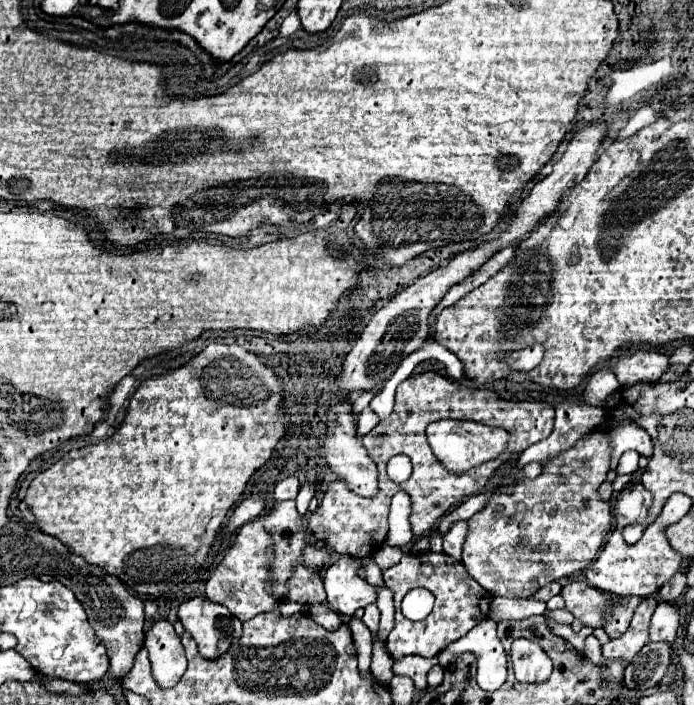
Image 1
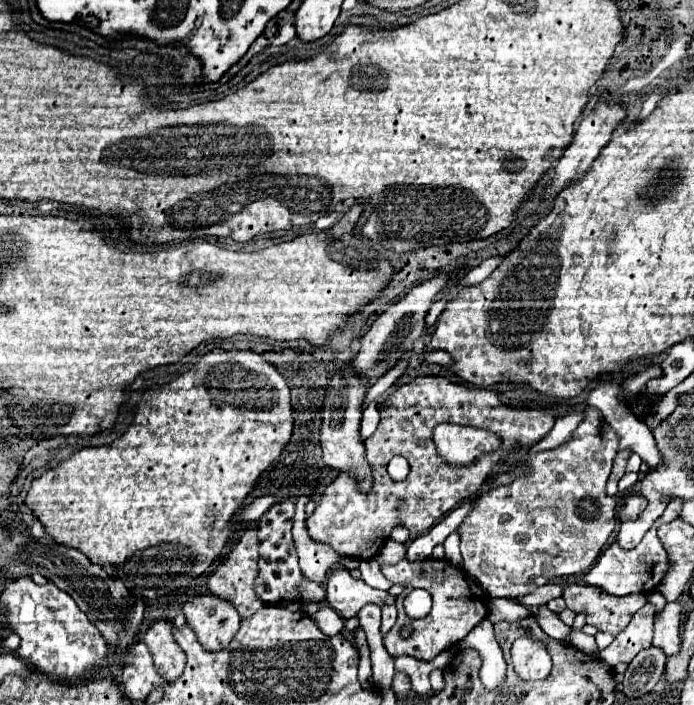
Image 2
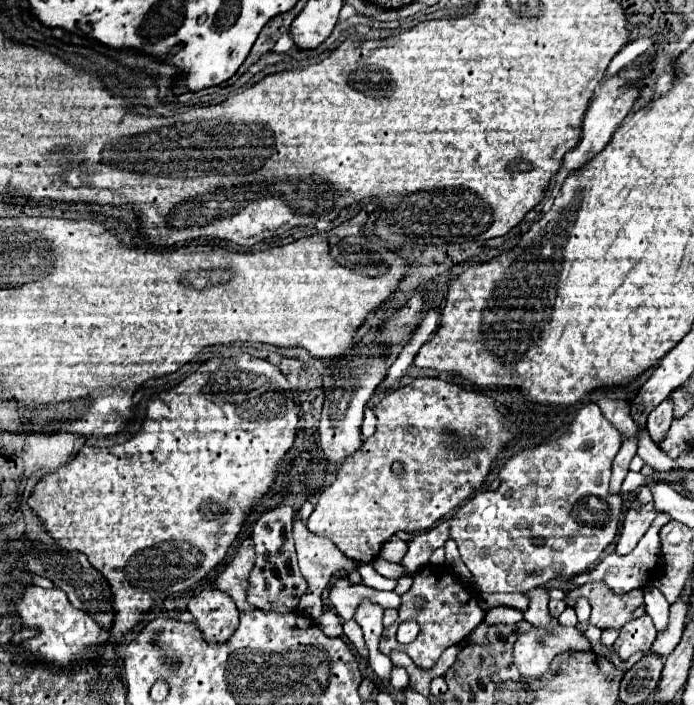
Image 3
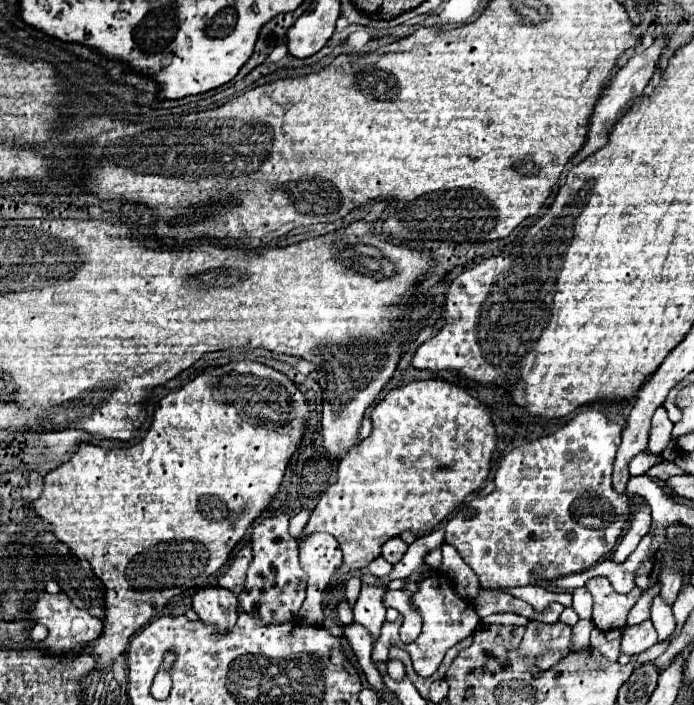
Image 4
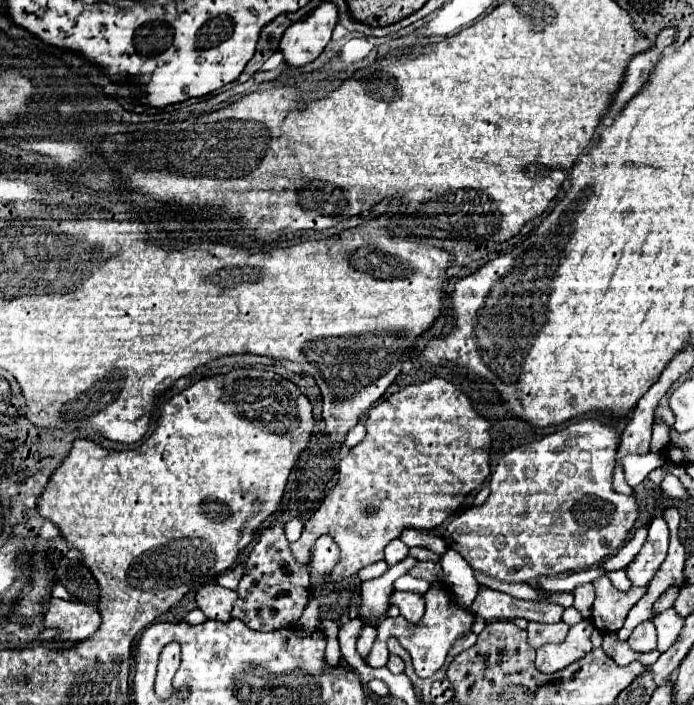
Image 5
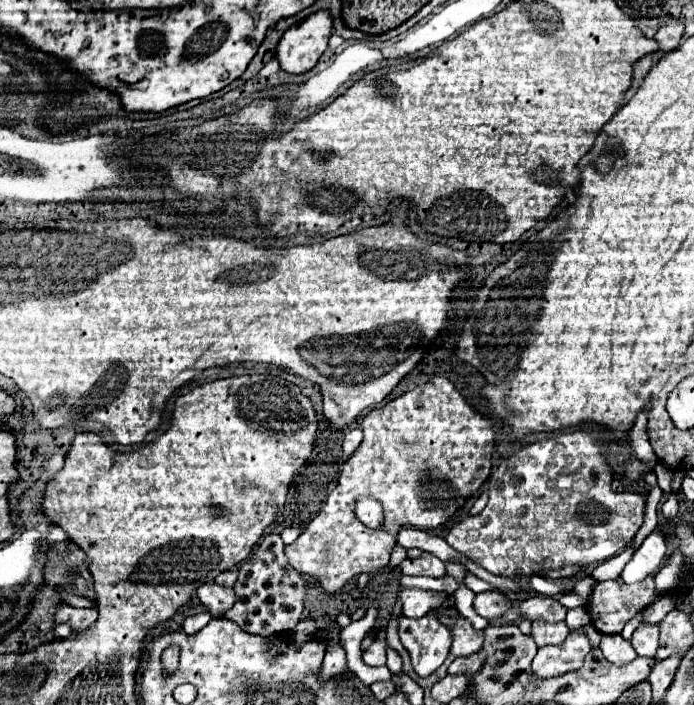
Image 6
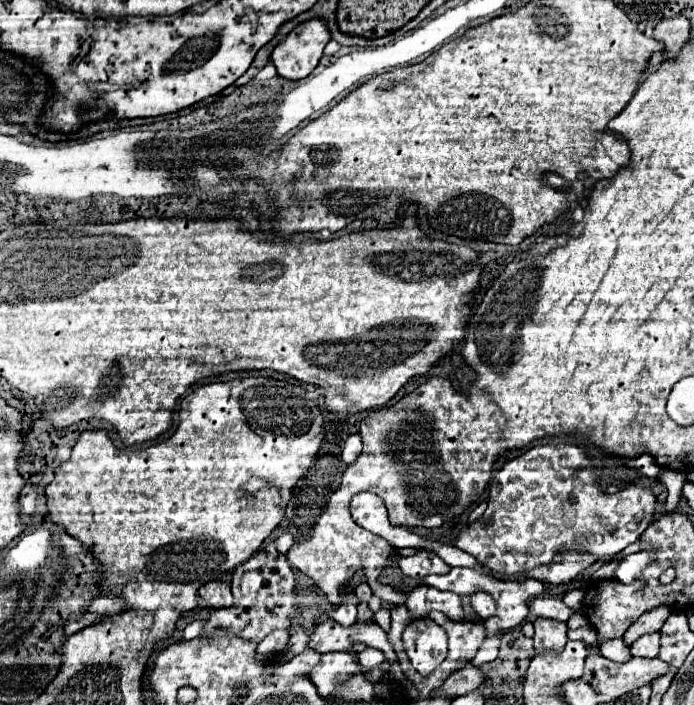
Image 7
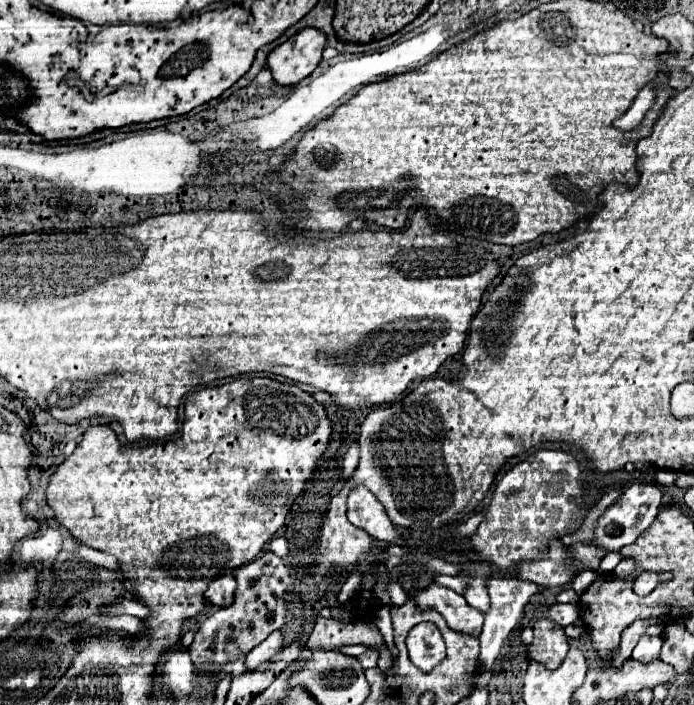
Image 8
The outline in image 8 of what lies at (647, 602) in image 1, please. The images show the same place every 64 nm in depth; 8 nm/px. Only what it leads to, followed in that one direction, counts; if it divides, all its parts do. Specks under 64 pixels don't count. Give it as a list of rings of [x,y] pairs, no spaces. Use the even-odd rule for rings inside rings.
[[[642,636],[632,652],[632,658],[638,662],[652,662],[656,658],[660,658],[660,648],[662,648],[662,640],[660,636]]]

